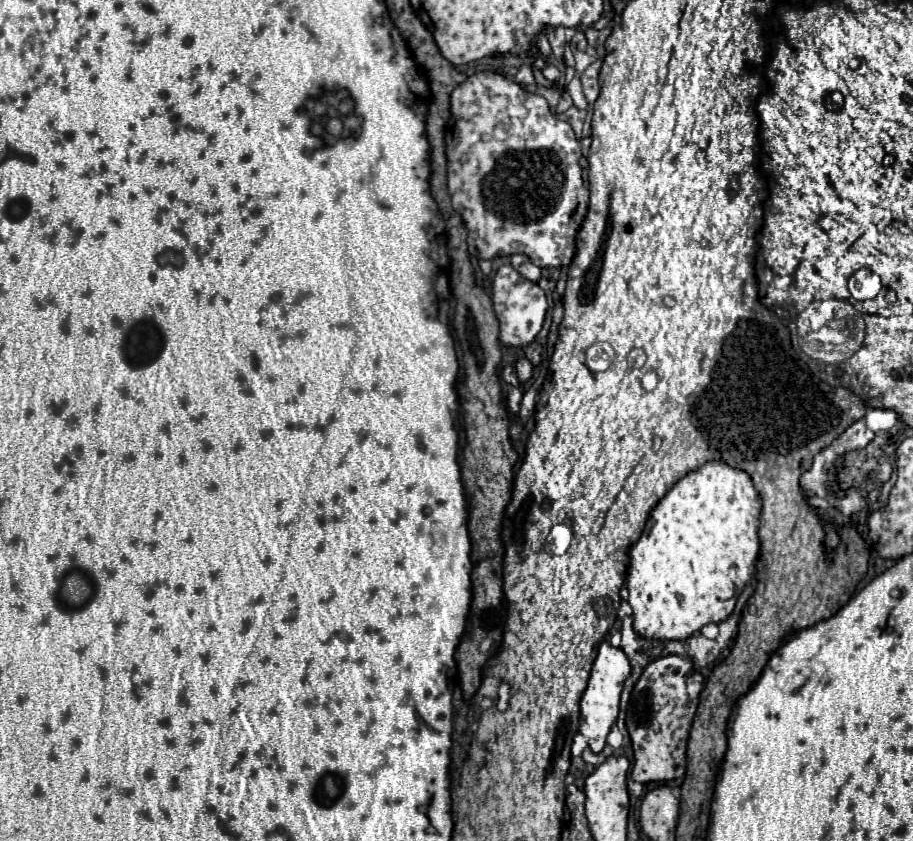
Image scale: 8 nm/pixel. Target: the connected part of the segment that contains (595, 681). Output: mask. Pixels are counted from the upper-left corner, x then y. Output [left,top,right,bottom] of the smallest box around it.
[580,641,630,753]

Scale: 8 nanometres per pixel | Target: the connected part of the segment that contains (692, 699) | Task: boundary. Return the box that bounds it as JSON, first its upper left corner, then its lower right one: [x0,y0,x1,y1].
[626,655,704,783]

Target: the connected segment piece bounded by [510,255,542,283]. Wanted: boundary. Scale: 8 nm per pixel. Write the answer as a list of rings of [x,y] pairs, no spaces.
[[[512,255],[512,257],[510,257],[510,263],[512,263],[512,267],[514,267],[520,275],[524,275],[526,279],[530,279],[530,281],[534,281],[534,283],[542,277],[540,267],[534,265],[534,263],[532,263],[528,257],[524,257],[524,255]]]

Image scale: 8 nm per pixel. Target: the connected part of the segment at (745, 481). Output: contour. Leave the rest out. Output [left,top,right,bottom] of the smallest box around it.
[626,461,762,641]

